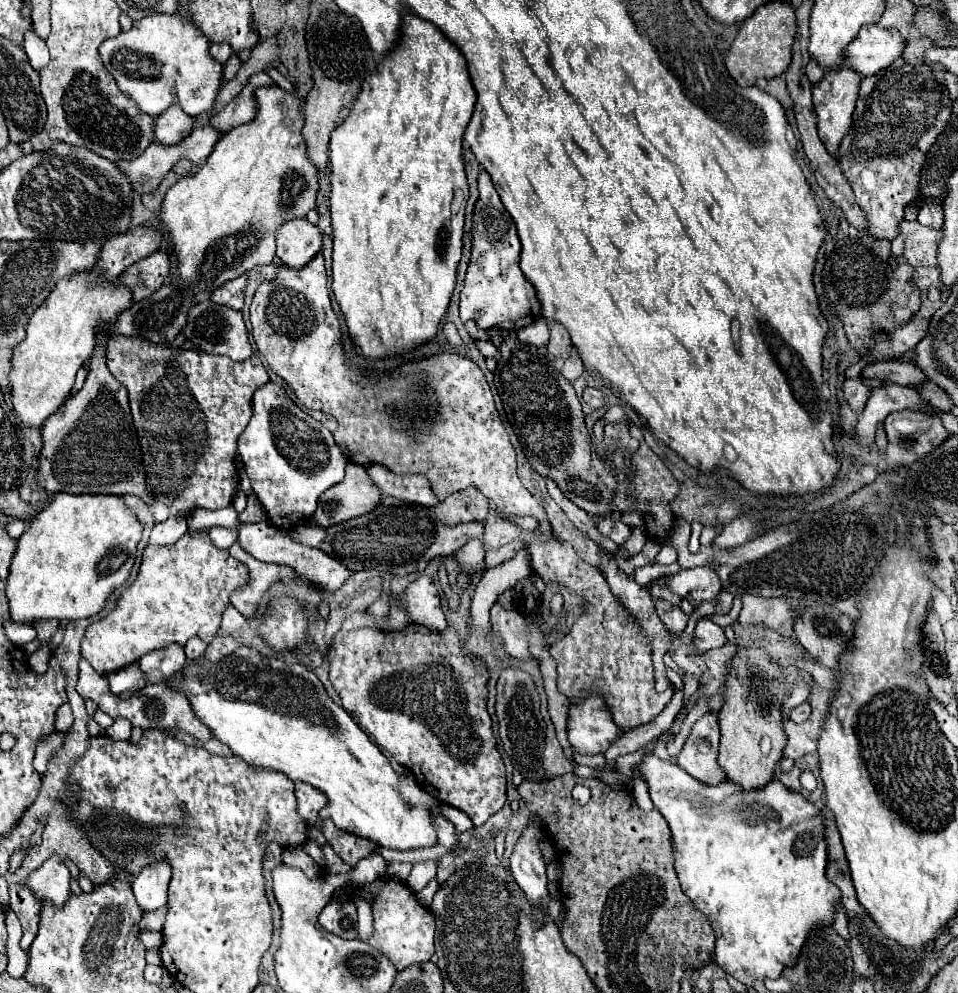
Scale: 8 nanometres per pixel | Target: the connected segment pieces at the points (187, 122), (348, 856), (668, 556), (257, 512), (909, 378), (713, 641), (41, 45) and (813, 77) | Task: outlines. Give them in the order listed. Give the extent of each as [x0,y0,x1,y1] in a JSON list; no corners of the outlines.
[[155,107,193,145],[323,821,375,865],[655,547,677,565],[239,495,265,523],[861,361,925,387],[695,619,727,651],[23,31,49,71],[807,59,825,83]]

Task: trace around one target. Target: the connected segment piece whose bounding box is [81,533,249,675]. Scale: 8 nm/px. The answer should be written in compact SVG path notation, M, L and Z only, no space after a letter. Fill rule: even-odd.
M203 533L183 535L175 545L143 551L143 561L139 567L137 579L121 593L117 601L117 609L113 609L107 617L91 623L85 629L85 637L81 641L81 655L91 663L91 667L99 675L109 675L121 667L137 663L143 655L153 649L163 649L171 643L185 645L189 639L199 637L205 643L211 643L219 631L221 615L225 607L231 603L229 597L233 591L243 589L249 581L249 569L243 563L235 561L227 551L219 551L211 545L209 537Z

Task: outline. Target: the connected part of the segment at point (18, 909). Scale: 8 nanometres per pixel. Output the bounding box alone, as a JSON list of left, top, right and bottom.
[9,885,41,949]

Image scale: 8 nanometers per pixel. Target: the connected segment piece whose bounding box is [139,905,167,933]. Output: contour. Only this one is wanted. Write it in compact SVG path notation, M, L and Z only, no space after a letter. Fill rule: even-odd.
M167 905L163 907L163 911L155 911L155 915L143 915L143 919L139 921L139 931L161 931L163 921L167 915Z

